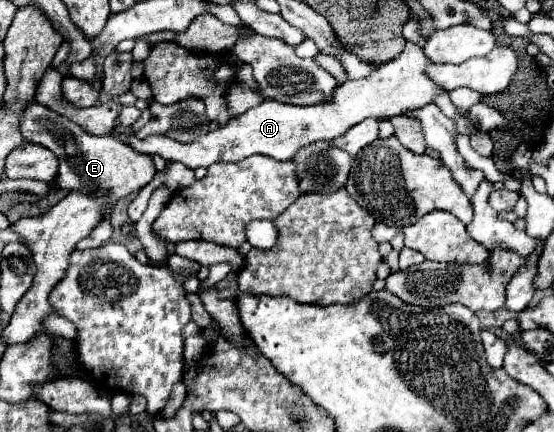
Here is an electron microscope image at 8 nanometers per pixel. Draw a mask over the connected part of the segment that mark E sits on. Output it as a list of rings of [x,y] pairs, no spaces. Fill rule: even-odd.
[[[38,103],[28,105],[24,113],[24,121],[20,125],[20,131],[26,141],[38,143],[46,149],[50,149],[58,161],[60,171],[54,183],[60,189],[68,191],[82,191],[90,197],[108,197],[110,201],[120,201],[128,197],[134,191],[140,191],[146,187],[152,177],[156,175],[156,167],[148,155],[136,153],[128,145],[120,143],[118,139],[110,135],[88,135],[82,127],[72,123],[70,119],[50,111],[48,107],[42,107]]]

